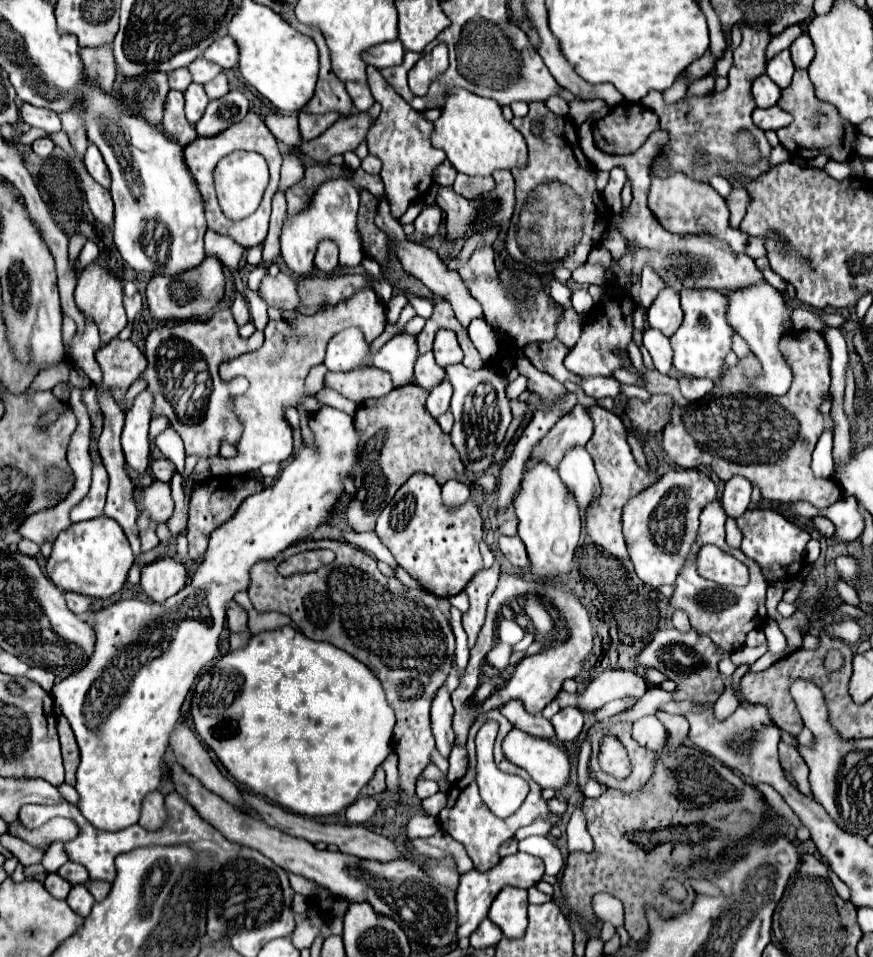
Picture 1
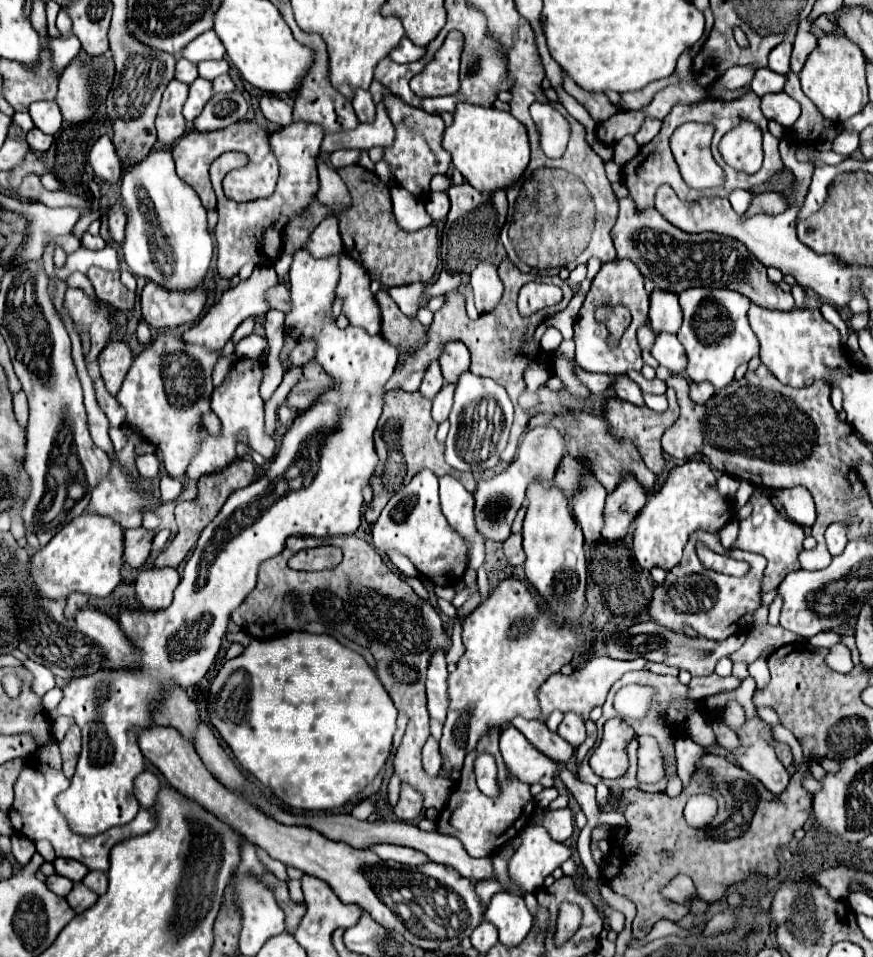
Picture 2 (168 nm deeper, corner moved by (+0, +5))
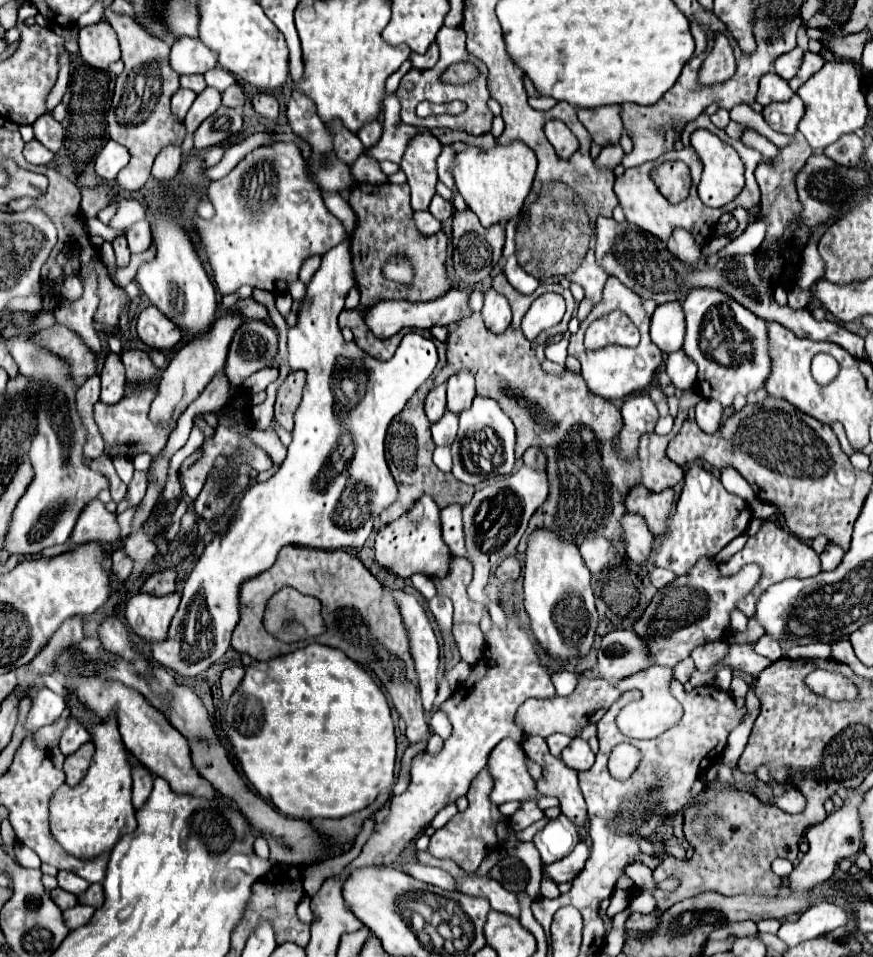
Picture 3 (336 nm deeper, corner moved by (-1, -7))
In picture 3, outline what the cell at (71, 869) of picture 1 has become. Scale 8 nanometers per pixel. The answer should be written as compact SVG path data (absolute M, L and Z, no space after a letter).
M60 871L60 873L58 873L58 885L60 885L62 889L74 893L74 895L80 895L82 891L86 891L86 887L88 887L90 883L84 881L82 877L70 873L70 871Z

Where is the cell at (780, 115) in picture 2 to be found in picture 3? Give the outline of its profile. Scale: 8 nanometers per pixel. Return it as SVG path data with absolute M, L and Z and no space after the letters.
M794 95L790 101L784 103L770 103L762 111L764 121L778 133L794 135L798 129L798 123L804 115L804 103L798 95Z

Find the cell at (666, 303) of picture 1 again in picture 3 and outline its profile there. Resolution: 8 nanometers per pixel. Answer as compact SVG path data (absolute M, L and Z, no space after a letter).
M678 301L656 307L650 323L650 337L658 345L658 349L666 355L670 351L682 349L684 319L682 319L682 307Z

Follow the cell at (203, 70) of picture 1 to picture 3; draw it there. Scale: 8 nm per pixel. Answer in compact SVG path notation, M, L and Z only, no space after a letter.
M220 65L214 67L214 69L210 69L208 73L204 73L204 77L206 77L206 85L218 89L220 93L222 93L226 87L230 87L230 85L236 83L234 75L230 75L230 71L226 71L226 69L220 67Z

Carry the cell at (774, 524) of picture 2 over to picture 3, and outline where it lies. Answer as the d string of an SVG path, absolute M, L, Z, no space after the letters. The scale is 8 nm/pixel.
M764 521L764 525L760 527L760 531L752 537L748 537L744 549L740 553L732 556L730 561L726 563L720 563L718 569L722 575L734 575L740 571L742 565L746 563L758 563L762 567L762 579L758 581L756 589L746 595L746 599L742 599L742 603L738 603L738 609L746 615L746 617L752 617L754 615L754 609L756 609L756 601L760 599L760 593L764 593L770 585L774 583L780 583L788 577L798 577L798 579L804 579L804 577L814 577L820 573L820 559L818 555L814 553L814 549L804 543L802 539L798 539L796 535L780 529L778 525L774 525L772 521Z

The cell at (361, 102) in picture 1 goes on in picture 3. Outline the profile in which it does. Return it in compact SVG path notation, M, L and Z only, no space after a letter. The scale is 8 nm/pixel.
M370 121L358 131L358 137L364 143L364 147L372 147L380 139L380 135L382 135L382 125L378 121Z

